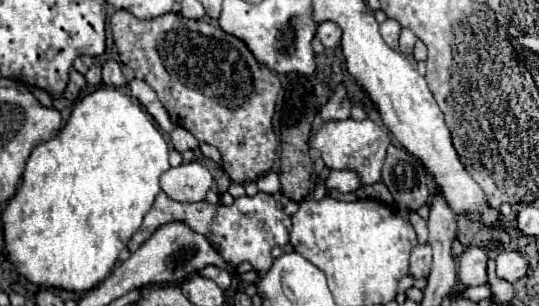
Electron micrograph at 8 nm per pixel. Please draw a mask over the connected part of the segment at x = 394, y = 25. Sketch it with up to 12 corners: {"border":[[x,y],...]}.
{"border":[[386,19],[380,35],[388,47],[398,49],[400,23]]}

